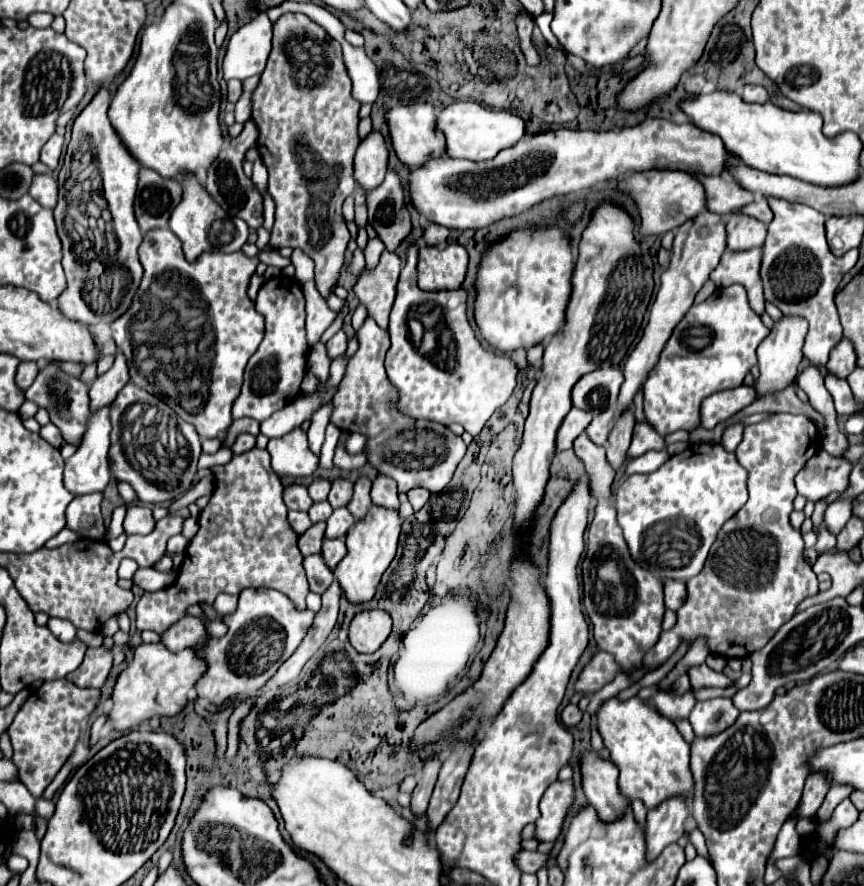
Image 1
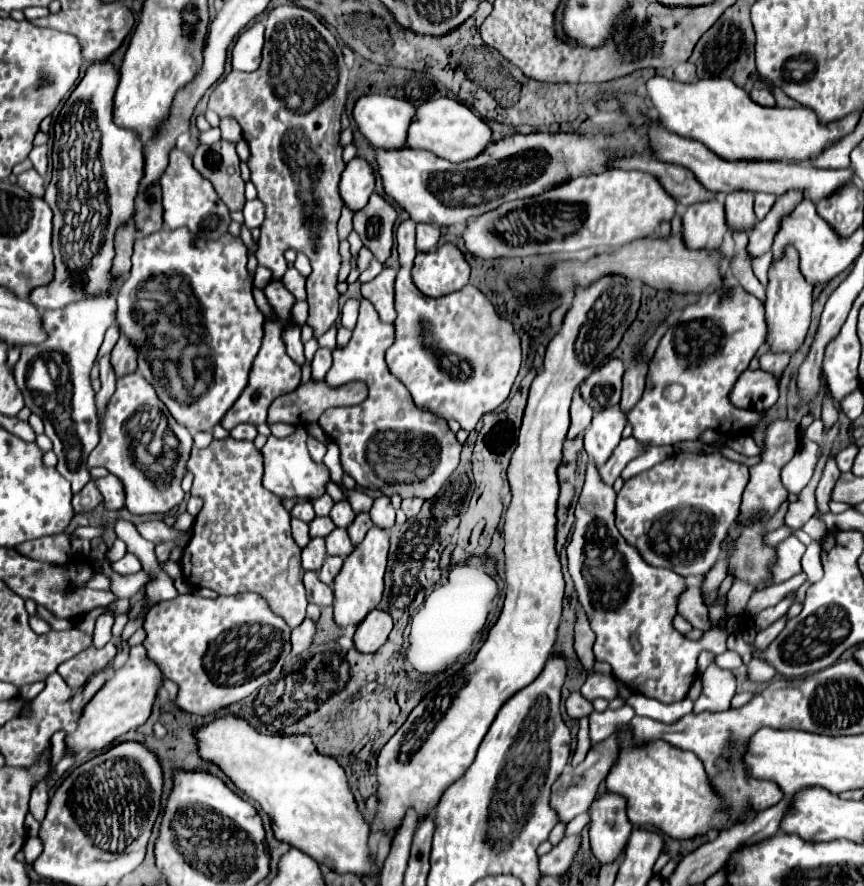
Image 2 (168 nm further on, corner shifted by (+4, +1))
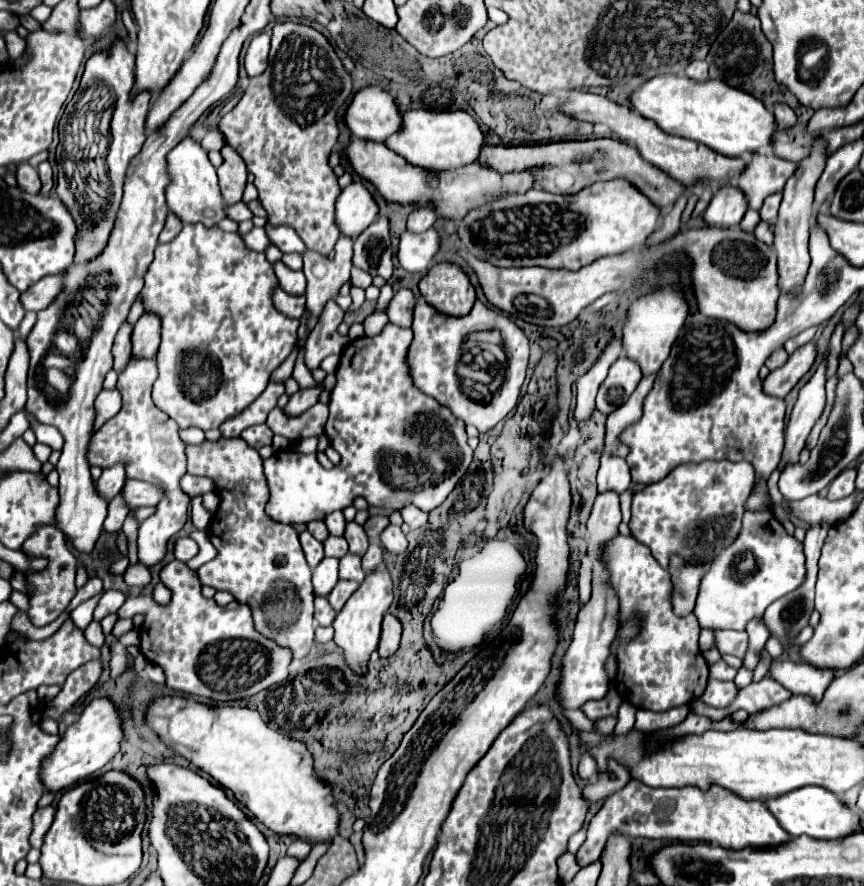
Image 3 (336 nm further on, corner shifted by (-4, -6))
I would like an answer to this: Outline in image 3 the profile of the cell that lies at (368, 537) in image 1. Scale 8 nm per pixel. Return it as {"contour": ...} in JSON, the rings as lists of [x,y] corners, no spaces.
{"contour":[[[382,563],[382,567],[366,575],[362,585],[352,593],[352,597],[346,601],[346,605],[338,613],[334,621],[334,629],[336,629],[334,641],[344,651],[344,659],[350,663],[350,667],[356,673],[366,671],[368,657],[372,651],[376,651],[378,639],[380,639],[380,623],[390,605],[392,605],[392,579],[386,565]]]}

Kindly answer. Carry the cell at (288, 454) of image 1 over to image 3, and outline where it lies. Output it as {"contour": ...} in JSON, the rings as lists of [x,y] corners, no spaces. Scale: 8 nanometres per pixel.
{"contour":[[[388,323],[378,335],[360,337],[348,343],[340,357],[336,385],[330,391],[330,419],[326,423],[326,437],[342,455],[342,461],[334,469],[324,469],[316,455],[302,455],[292,449],[282,449],[268,457],[264,461],[264,475],[270,487],[266,513],[274,521],[296,525],[324,519],[328,513],[342,511],[344,507],[352,505],[356,495],[362,495],[374,507],[402,509],[406,505],[416,505],[418,509],[430,513],[452,493],[460,477],[468,471],[472,449],[466,443],[464,423],[412,385],[404,363],[410,341],[412,329],[400,329]]]}

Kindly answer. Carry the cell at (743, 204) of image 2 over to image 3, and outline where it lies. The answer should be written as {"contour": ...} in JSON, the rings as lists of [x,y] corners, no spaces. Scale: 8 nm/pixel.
{"contour":[[[754,153],[752,161],[738,179],[740,191],[748,199],[748,207],[758,211],[760,203],[772,193],[782,193],[786,181],[796,173],[796,163],[782,157]]]}

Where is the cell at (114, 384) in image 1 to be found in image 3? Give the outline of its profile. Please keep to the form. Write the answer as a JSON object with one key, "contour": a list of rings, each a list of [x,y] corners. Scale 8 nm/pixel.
{"contour":[[[144,313],[132,331],[132,357],[154,359],[160,343],[160,319]]]}

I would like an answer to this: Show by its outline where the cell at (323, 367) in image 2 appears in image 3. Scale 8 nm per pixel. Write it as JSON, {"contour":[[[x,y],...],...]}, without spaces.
{"contour":[[[322,385],[308,387],[308,389],[300,389],[298,393],[294,393],[294,395],[290,397],[290,401],[288,401],[288,405],[284,407],[284,411],[286,411],[288,415],[300,415],[300,413],[304,413],[308,407],[312,407],[312,405],[318,403],[318,397],[320,397],[322,391],[324,391]]]}

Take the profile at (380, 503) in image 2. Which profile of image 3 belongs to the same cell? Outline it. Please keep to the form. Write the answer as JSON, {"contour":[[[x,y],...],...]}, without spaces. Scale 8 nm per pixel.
{"contour":[[[388,525],[380,535],[380,543],[390,553],[402,553],[408,547],[408,541],[398,525]]]}

